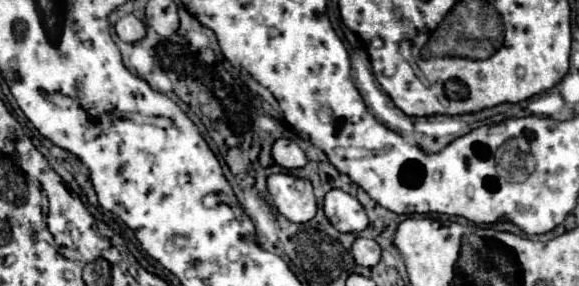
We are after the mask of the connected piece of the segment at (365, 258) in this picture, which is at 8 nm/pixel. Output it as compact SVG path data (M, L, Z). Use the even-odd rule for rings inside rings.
M356 238L354 246L352 246L352 254L354 254L354 260L356 264L360 266L376 266L380 262L380 246L376 244L376 240L370 240L370 238Z

